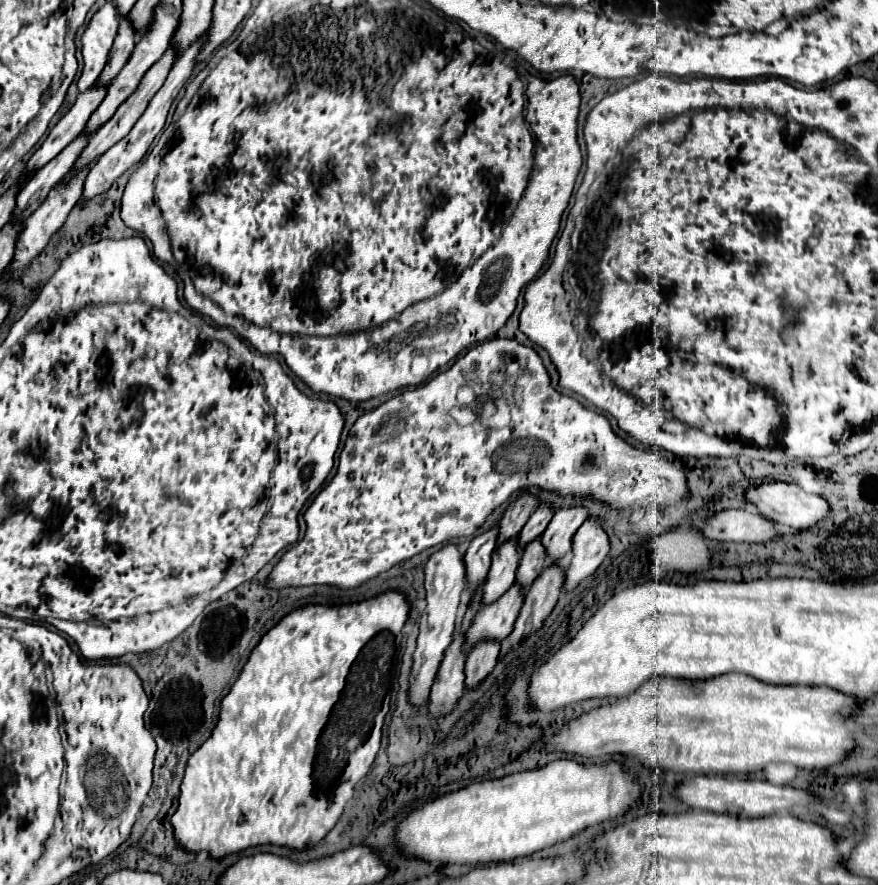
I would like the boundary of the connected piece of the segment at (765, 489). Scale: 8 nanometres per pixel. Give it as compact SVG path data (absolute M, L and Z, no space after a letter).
M767 481L767 483L755 483L745 489L745 499L749 505L753 505L765 519L773 523L781 523L793 529L809 529L821 519L829 515L829 505L823 497L805 493L801 487L793 483L781 483L781 481Z

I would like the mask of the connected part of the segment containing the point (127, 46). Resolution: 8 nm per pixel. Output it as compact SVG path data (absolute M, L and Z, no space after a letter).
M121 17L121 27L119 27L119 33L117 33L115 43L113 43L113 47L111 47L107 67L101 71L101 75L99 75L99 79L95 81L95 85L109 87L111 81L119 75L119 71L121 71L123 65L127 63L127 59L131 57L133 47L135 47L135 33L131 31L131 25L127 23L127 17Z

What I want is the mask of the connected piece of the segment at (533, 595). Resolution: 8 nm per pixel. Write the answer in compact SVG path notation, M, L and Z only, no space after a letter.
M551 563L531 585L531 589L527 591L527 599L525 605L521 609L521 615L515 623L513 633L503 639L503 649L501 655L505 655L507 651L511 651L511 647L515 643L519 643L523 637L535 633L545 617L551 613L551 609L555 607L561 587L563 587L563 579L565 579L565 569L559 563Z

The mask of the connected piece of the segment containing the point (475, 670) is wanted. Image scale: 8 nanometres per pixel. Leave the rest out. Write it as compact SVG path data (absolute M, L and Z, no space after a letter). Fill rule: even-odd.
M493 639L479 641L471 647L467 655L467 663L465 663L465 675L467 675L465 685L467 687L475 687L481 679L485 679L493 671L497 657L499 657L499 649L501 649L501 643Z

